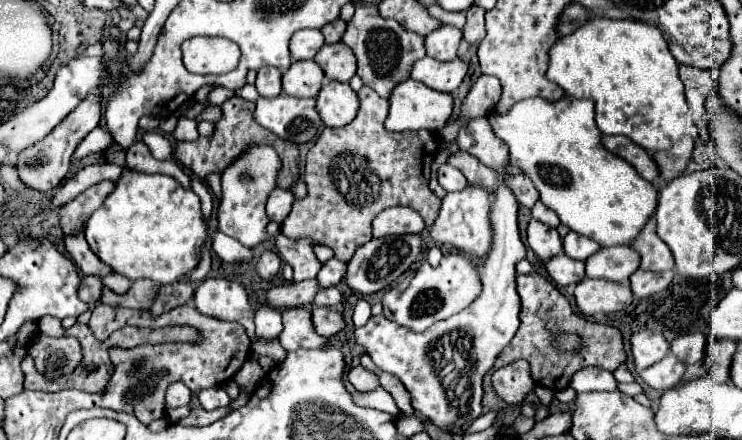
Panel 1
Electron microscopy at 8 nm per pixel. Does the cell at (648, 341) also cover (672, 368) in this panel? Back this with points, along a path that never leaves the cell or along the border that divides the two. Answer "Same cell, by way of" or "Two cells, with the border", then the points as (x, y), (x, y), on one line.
Two cells, with the border (640, 373), (653, 366), (653, 364), (659, 363), (670, 353)

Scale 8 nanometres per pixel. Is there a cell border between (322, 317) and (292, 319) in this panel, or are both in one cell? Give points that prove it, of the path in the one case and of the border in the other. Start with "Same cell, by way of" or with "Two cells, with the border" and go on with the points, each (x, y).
Two cells, with the border (311, 306), (312, 321), (315, 330), (321, 336), (324, 336), (325, 338), (332, 340)

